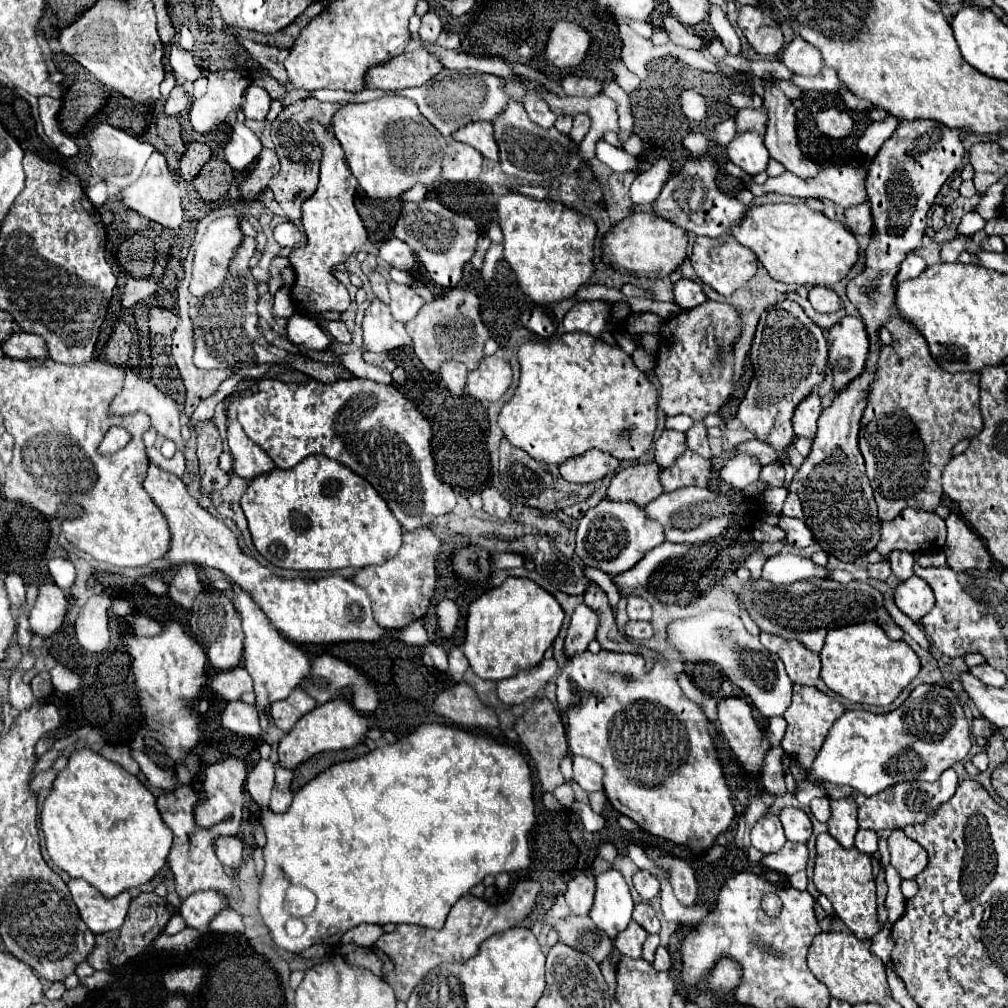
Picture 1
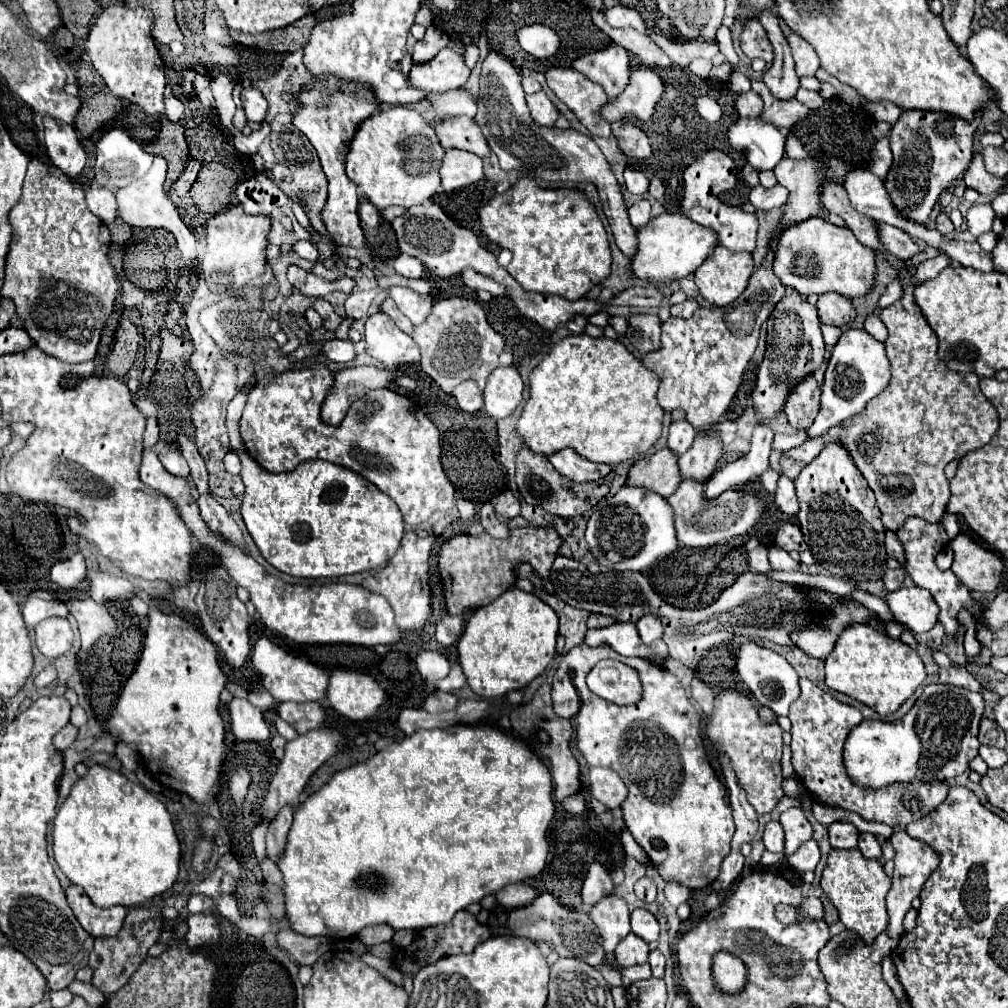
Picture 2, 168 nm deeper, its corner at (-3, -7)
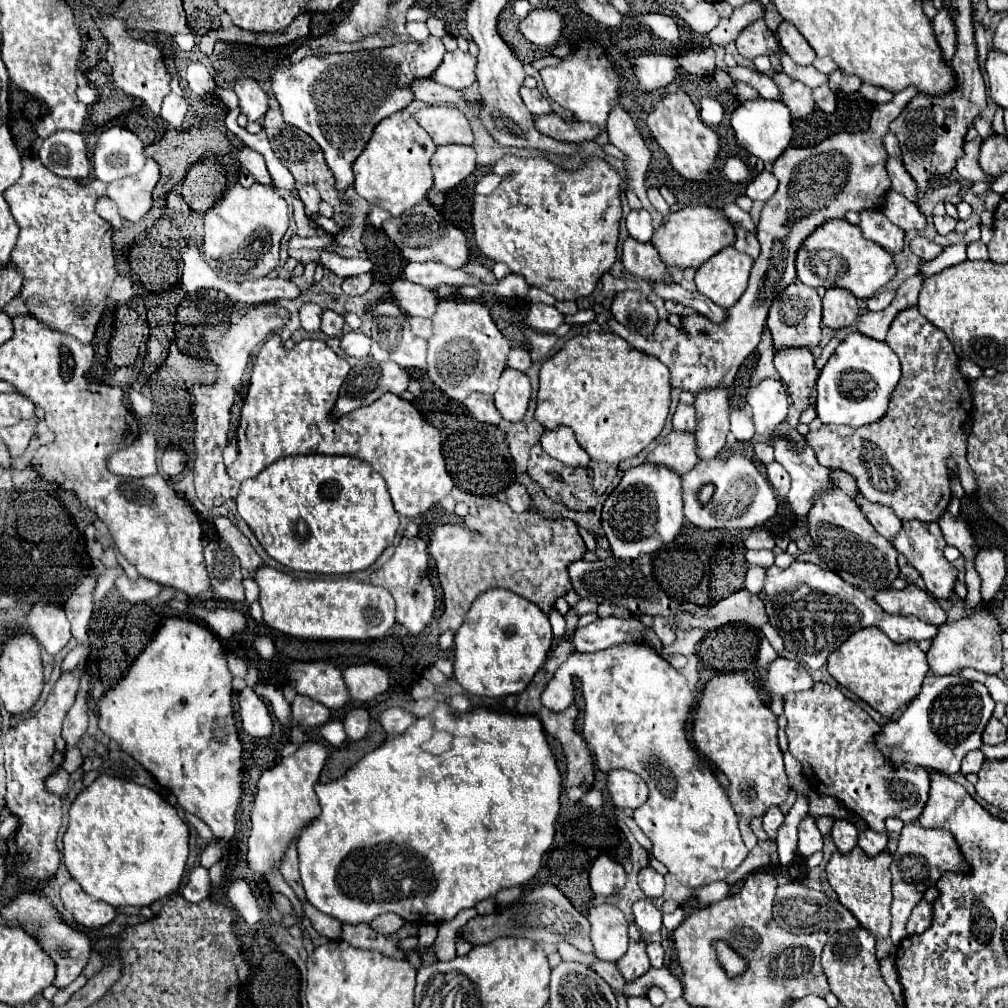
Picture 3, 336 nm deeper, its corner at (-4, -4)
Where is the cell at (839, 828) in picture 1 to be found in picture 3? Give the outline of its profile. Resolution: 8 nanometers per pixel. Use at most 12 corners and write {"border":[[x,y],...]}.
{"border":[[851,821],[833,823],[831,839],[841,853],[857,845],[859,831]]}

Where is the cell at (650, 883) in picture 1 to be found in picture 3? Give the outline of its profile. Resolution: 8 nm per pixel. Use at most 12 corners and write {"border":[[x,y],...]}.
{"border":[[651,867],[639,871],[639,887],[649,899],[665,889],[663,875]]}

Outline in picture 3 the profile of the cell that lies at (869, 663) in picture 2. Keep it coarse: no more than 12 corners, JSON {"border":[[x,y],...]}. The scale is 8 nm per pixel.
{"border":[[855,631],[829,675],[891,717],[929,671],[917,641]]}

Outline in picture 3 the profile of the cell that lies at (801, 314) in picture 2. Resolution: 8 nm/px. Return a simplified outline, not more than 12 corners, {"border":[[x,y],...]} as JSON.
{"border":[[799,281],[769,309],[775,349],[821,343],[821,299]]}

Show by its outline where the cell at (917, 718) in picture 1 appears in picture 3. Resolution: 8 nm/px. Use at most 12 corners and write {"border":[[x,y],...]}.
{"border":[[927,675],[873,743],[893,767],[951,777],[981,747],[995,701]]}

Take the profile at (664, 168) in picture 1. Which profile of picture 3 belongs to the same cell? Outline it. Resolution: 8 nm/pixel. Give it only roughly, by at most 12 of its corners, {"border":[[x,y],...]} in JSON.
{"border":[[645,209],[627,215],[629,235],[649,241],[653,235],[651,215]]}

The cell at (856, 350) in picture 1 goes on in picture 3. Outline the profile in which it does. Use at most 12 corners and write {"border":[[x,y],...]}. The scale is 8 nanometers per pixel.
{"border":[[849,333],[819,375],[821,423],[875,423],[899,359]]}

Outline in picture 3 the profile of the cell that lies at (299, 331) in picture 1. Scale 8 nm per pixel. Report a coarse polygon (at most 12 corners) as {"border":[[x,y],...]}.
{"border":[[351,331],[341,337],[349,357],[365,357],[371,343],[367,335]]}

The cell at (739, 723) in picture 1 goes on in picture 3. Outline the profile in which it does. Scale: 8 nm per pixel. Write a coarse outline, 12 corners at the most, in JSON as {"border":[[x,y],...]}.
{"border":[[743,673],[713,677],[693,741],[753,817],[789,793],[777,715]]}

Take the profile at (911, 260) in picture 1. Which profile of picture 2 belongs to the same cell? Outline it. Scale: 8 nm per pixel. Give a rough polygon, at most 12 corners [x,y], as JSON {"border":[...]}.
{"border":[[898,278],[886,286],[878,308],[894,304],[902,298],[902,284]]}

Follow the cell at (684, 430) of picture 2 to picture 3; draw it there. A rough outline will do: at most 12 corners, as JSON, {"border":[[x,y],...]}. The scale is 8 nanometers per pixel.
{"border":[[677,407],[673,431],[695,431],[695,407]]}

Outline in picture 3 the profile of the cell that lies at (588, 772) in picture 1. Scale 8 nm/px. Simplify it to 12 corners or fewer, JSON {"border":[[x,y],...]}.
{"border":[[625,769],[607,773],[607,791],[621,809],[647,801],[643,779]]}

